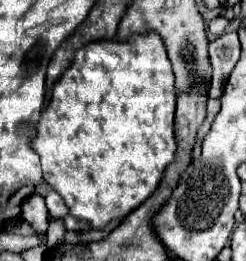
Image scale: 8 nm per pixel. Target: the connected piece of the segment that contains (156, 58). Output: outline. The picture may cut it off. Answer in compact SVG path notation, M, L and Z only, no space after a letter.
M148 33L148 35L134 35L126 43L120 41L94 41L88 47L80 49L76 53L74 63L64 71L64 75L56 81L52 99L48 107L42 111L40 125L38 125L38 135L32 141L32 147L38 151L40 161L42 161L42 171L44 171L44 181L66 201L68 211L72 217L78 221L88 221L90 229L104 229L110 221L114 219L124 219L130 211L140 207L154 191L156 185L160 185L160 179L166 171L166 167L172 163L176 155L176 139L174 139L174 107L176 107L176 89L174 89L174 73L170 67L170 61L166 57L166 47L160 39L158 33Z

